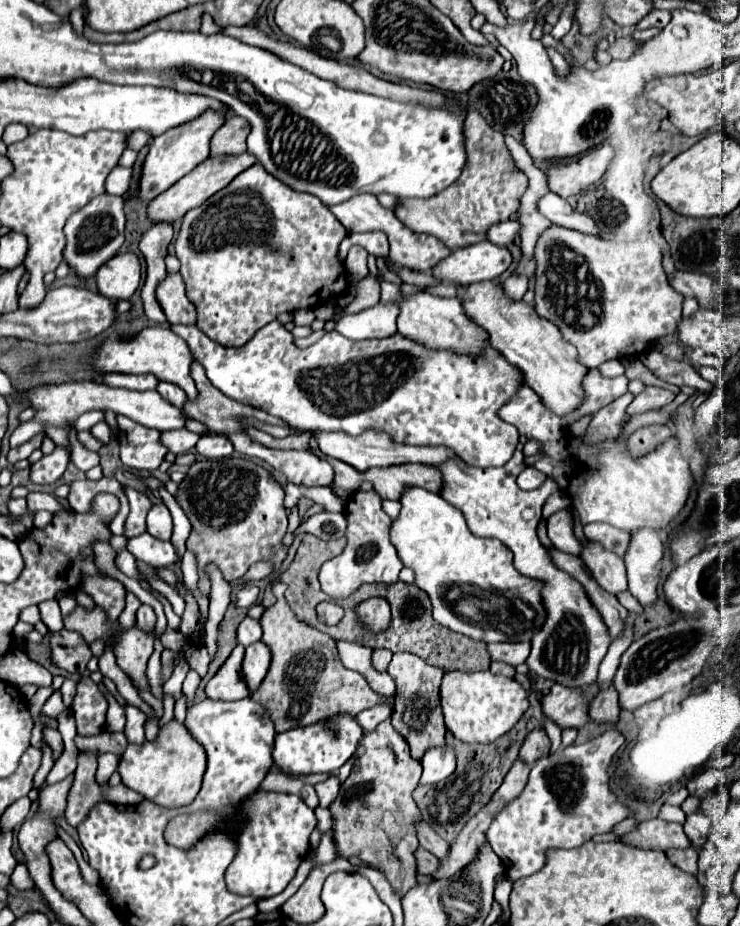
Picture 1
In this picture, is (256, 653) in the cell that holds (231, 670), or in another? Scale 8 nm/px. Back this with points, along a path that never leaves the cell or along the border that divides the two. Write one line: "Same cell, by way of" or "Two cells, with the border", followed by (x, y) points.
Two cells, with the border (246, 647), (244, 658), (242, 661), (242, 673), (245, 682), (247, 683), (247, 688), (250, 694)

